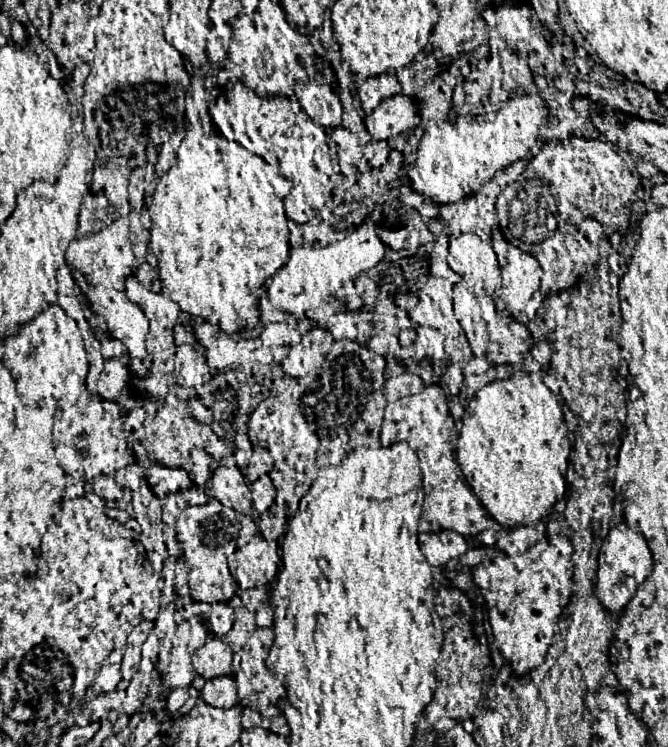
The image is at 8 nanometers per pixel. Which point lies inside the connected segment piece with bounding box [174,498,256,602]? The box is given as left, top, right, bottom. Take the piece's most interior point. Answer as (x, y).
(207, 533)

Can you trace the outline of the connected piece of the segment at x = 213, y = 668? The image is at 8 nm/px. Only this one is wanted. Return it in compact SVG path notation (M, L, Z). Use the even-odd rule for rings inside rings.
M210 638L192 654L192 666L206 680L222 676L232 666L232 650L222 640Z

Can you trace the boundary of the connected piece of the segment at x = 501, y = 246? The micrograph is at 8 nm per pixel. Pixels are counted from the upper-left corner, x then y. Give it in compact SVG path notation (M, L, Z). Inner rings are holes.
M496 226L492 228L490 244L496 250L502 270L502 288L504 288L502 300L508 304L512 312L518 312L538 290L542 266L532 254L520 250L514 244L508 244L500 236Z

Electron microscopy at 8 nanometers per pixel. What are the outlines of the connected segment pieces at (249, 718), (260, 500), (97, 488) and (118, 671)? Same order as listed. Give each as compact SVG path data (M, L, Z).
M244 708L244 714L242 714L242 728L248 730L252 726L258 726L260 724L260 712L258 710L252 710L252 708Z
M260 476L256 482L250 484L250 498L252 506L258 512L264 512L270 504L274 504L274 486L268 476Z
M98 474L93 479L92 483L93 491L102 496L104 500L118 500L122 498L122 490L120 486L116 484L114 476L108 476L108 474Z
M116 648L104 660L102 668L98 670L98 678L94 680L94 684L90 688L94 694L110 692L118 686L118 682L122 680L122 656L124 656L124 648Z

